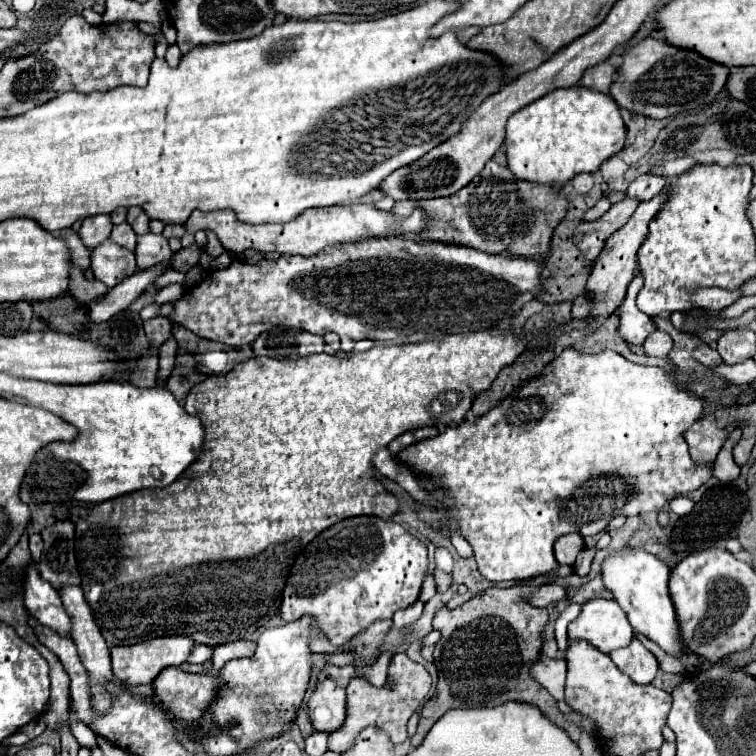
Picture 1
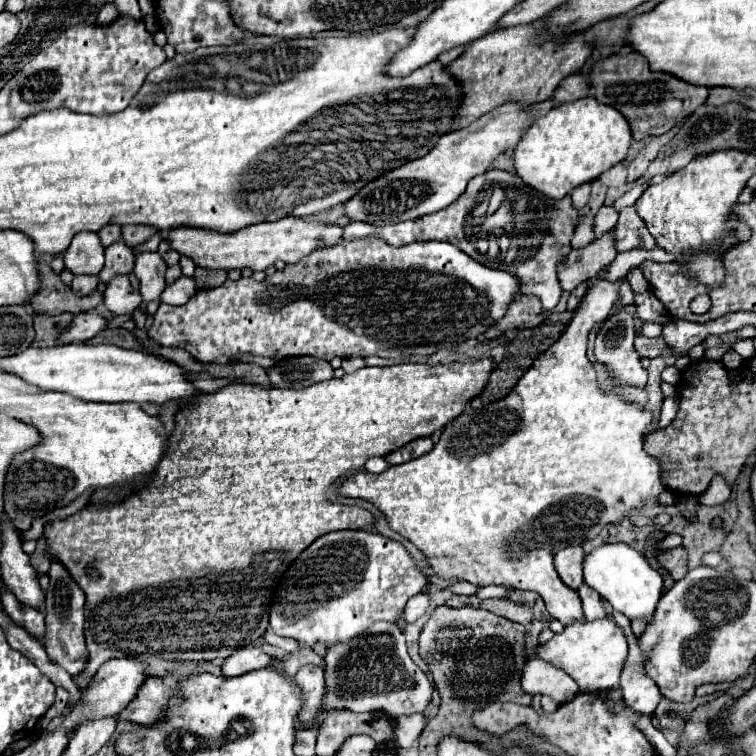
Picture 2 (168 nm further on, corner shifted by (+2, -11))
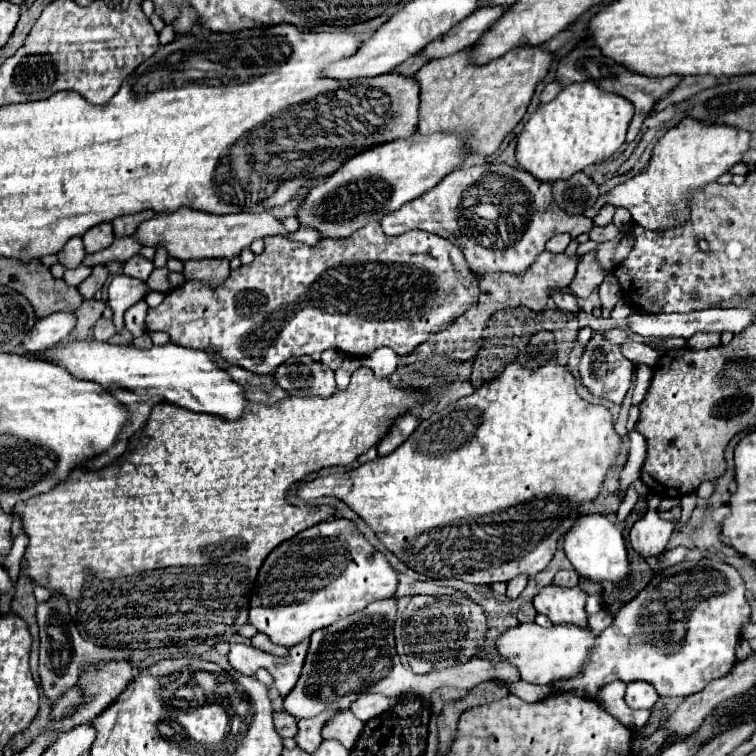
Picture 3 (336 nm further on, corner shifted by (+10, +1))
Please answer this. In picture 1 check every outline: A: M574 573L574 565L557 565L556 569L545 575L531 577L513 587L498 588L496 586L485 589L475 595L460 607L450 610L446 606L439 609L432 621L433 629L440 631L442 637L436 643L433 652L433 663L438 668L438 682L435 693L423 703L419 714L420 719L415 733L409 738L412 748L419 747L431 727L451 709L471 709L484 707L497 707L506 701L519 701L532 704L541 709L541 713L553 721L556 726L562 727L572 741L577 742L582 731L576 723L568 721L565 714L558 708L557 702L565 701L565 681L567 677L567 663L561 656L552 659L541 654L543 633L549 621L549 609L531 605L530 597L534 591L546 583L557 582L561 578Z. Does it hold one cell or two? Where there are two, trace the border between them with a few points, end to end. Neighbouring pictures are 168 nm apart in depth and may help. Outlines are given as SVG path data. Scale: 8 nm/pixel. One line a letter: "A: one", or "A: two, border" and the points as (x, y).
A: two, border (542, 655), (534, 663), (530, 672), (556, 702)

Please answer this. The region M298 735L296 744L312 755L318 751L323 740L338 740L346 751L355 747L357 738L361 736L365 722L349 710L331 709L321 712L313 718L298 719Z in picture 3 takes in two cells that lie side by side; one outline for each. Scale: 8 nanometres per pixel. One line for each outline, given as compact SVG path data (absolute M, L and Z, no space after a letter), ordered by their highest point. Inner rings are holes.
M331 709L330 711L321 712L313 718L298 719L298 735L295 738L298 747L310 755L318 751L320 743L323 741L322 728L325 727L328 720L336 717L338 713L340 713L340 710Z
M343 710L328 720L324 728L322 728L323 740L338 740L346 751L351 751L355 747L357 738L361 736L365 722L359 720L357 716L349 710Z

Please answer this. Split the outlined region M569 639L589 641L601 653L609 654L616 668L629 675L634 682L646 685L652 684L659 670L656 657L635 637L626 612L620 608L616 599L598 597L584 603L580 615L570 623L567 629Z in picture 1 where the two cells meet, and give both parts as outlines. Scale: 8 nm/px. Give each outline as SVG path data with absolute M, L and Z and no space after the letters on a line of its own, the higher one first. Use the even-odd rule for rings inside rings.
M604 597L584 603L580 615L568 626L567 633L569 639L589 641L606 654L629 645L635 637L626 612L616 599Z
M633 637L629 645L609 653L609 656L616 668L629 675L634 682L642 685L652 684L659 670L656 657L637 637Z

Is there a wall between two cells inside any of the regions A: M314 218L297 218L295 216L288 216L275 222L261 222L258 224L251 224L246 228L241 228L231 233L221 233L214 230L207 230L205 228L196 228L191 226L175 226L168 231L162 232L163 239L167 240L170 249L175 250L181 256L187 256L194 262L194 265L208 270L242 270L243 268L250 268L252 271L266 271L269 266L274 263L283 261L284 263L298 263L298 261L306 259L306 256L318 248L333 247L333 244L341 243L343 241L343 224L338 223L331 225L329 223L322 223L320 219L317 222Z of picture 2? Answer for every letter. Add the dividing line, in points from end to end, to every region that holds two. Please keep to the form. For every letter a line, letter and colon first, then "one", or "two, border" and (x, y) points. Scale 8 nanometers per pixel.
A: one

